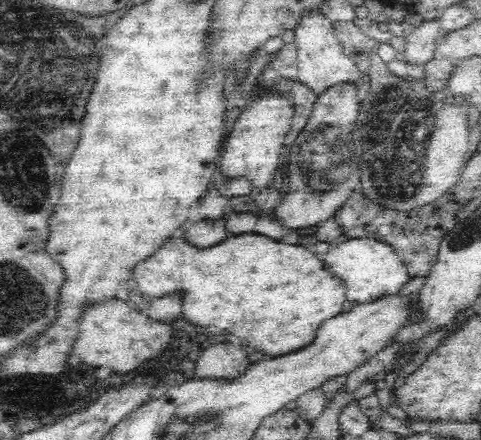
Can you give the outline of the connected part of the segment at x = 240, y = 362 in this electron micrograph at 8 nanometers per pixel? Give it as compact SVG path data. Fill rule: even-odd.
M217 344L197 358L195 374L199 379L233 380L243 376L249 365L239 346Z

